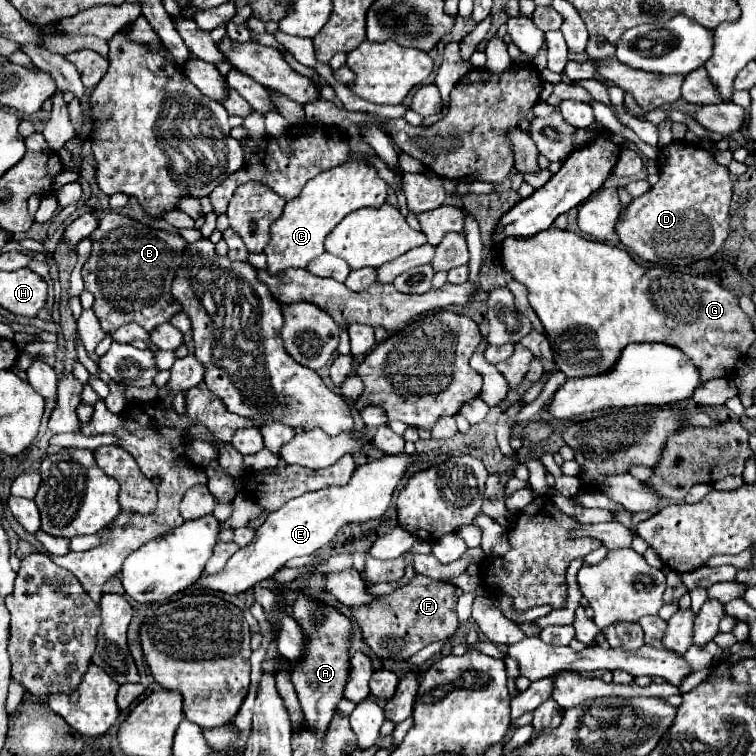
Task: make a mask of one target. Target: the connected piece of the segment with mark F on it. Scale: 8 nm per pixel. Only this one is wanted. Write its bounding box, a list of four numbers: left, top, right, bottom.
[352,575,458,661]

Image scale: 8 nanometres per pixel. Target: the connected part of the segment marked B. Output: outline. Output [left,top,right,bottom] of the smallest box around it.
[82,209,188,333]

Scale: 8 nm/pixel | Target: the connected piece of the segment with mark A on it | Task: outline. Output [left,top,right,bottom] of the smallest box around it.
[292,595,352,731]

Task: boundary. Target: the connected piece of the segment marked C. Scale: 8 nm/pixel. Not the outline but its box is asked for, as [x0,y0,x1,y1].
[266,159,388,275]

